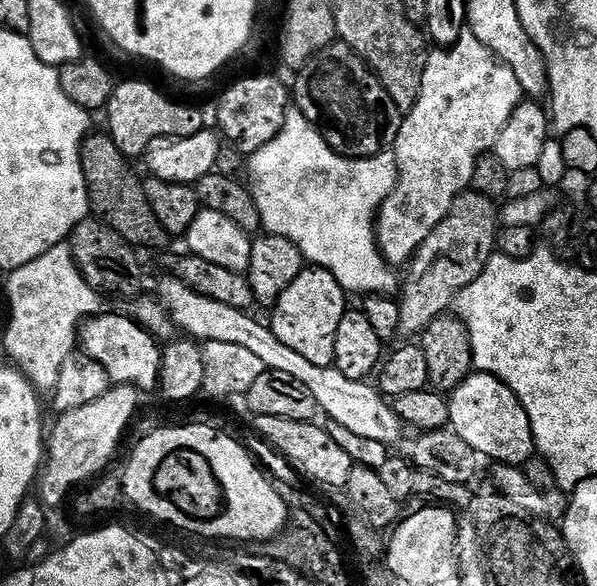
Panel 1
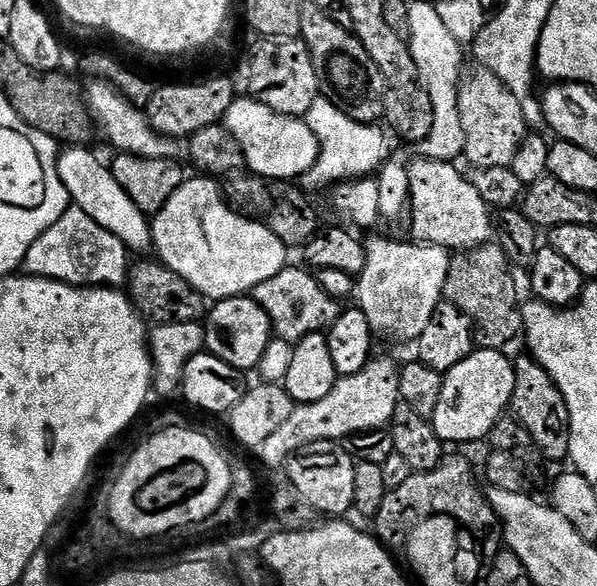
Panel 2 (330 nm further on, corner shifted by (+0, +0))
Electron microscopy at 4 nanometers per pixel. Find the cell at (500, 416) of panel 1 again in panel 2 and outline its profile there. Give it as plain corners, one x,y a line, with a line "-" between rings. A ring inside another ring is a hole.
476,348
447,372
442,394
438,397
438,410
434,410
431,418
440,440
457,446
474,439
488,438
495,424
509,411
516,381
516,365
504,355
499,348

